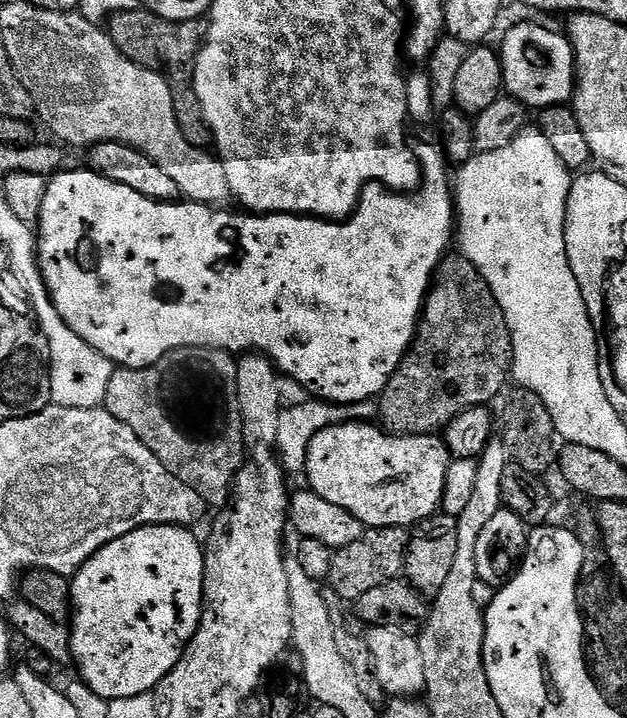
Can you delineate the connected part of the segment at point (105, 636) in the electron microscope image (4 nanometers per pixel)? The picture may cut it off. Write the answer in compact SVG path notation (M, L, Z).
M152 524L148 528L139 528L104 548L99 548L90 559L80 567L72 580L72 614L70 617L70 631L72 634L72 647L74 649L74 664L80 667L79 679L94 694L98 694L106 701L116 699L134 698L135 695L151 693L178 666L184 653L184 647L194 638L200 628L200 611L204 609L204 548L196 541L195 531L175 524Z

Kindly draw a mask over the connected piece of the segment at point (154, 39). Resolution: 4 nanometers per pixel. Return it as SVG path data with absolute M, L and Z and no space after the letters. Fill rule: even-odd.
M137 10L118 12L107 21L106 31L120 48L124 56L130 57L143 68L150 68L160 73L172 87L172 97L176 103L176 117L180 128L196 148L205 150L213 147L212 131L204 117L204 111L196 97L196 59L208 39L208 20L167 20L156 12Z

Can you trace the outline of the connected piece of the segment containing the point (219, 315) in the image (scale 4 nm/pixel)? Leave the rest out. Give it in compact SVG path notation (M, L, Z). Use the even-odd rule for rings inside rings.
M420 140L413 146L412 152L415 163L420 165L420 175L422 183L415 192L405 194L399 190L393 190L386 187L385 184L373 182L368 184L362 190L358 206L352 212L351 216L343 222L335 220L322 220L319 216L291 216L288 212L273 212L271 214L245 214L243 211L223 212L225 209L220 206L210 204L198 204L195 202L169 202L166 200L151 200L148 196L138 194L138 190L130 190L130 186L119 184L113 180L108 180L101 176L99 172L91 170L83 170L84 172L66 172L60 170L48 180L48 189L46 190L46 198L42 198L42 214L38 225L38 257L41 274L44 276L44 284L48 287L48 292L52 295L54 306L58 310L58 314L66 322L66 326L70 326L70 330L74 330L74 334L78 334L78 338L82 338L94 350L98 350L98 354L102 354L106 359L112 361L113 365L120 368L150 368L159 365L161 361L167 357L169 352L178 352L186 348L221 348L224 352L233 354L259 354L267 356L272 361L272 365L276 368L277 373L283 374L285 377L292 376L292 380L296 384L301 384L313 397L321 400L328 400L331 404L357 404L363 400L372 400L379 397L384 391L384 387L390 382L390 378L398 370L398 366L402 362L402 358L408 353L412 347L412 342L416 338L422 309L424 306L424 298L428 294L428 289L432 283L432 277L436 274L436 268L445 256L449 255L450 248L448 243L454 240L454 221L456 219L456 205L454 203L454 188L450 183L450 172L448 176L449 161L446 159L445 153L440 152L432 144Z

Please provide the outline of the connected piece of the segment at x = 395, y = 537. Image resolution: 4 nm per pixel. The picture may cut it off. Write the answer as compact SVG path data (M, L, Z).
M370 528L358 538L358 542L335 549L326 579L327 587L338 593L341 600L355 602L362 598L362 594L382 586L382 582L397 579L404 570L409 535L408 528Z

